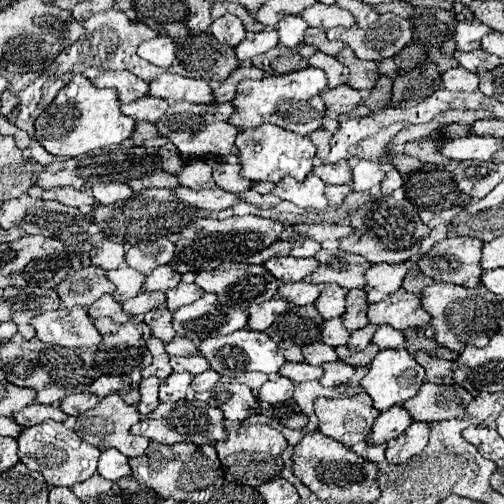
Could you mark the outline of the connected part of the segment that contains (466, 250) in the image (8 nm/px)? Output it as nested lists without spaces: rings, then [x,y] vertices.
[[[445,238],[433,244],[427,254],[419,256],[417,268],[435,282],[475,288],[483,272],[479,266],[481,248],[483,242],[477,238]]]

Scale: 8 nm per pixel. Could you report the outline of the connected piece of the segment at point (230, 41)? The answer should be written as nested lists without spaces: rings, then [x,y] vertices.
[[[225,14],[217,20],[213,20],[211,24],[211,34],[221,42],[221,44],[227,44],[227,46],[237,46],[243,38],[245,38],[245,28],[241,24],[241,20],[233,14]]]

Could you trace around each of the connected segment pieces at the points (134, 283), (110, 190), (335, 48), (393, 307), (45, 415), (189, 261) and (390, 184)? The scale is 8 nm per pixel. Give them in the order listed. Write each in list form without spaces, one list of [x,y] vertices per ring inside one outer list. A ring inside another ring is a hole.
[[[123,266],[123,268],[117,268],[117,270],[109,270],[105,274],[113,284],[115,284],[115,294],[113,298],[121,304],[133,296],[137,296],[141,292],[141,284],[145,282],[145,274],[129,268],[129,266]]]
[[[97,184],[91,188],[99,204],[115,204],[121,198],[129,198],[133,190],[127,184]]]
[[[307,28],[305,30],[305,44],[311,44],[317,50],[321,50],[325,54],[331,54],[331,56],[337,56],[337,52],[341,52],[343,46],[345,46],[341,42],[327,40],[327,36],[325,36],[325,32],[321,28]]]
[[[397,290],[395,294],[385,296],[381,302],[369,304],[367,318],[371,324],[389,324],[395,330],[423,328],[429,322],[429,314],[421,308],[421,302],[415,294]]]
[[[29,404],[27,408],[19,410],[19,412],[13,412],[11,418],[21,426],[21,428],[27,428],[27,426],[33,426],[33,424],[39,424],[39,422],[45,422],[45,420],[57,420],[57,422],[65,422],[67,420],[67,414],[61,412],[59,406],[47,406],[47,404]]]
[[[231,216],[227,220],[199,218],[197,222],[179,232],[179,238],[175,240],[175,254],[169,260],[169,266],[179,274],[197,274],[201,270],[213,270],[223,262],[245,262],[259,250],[277,242],[281,230],[281,222],[261,216]]]
[[[389,170],[389,172],[385,174],[385,178],[381,180],[379,186],[381,186],[383,196],[389,196],[393,190],[397,190],[397,188],[403,186],[403,178],[401,178],[401,174],[397,174],[395,170]]]

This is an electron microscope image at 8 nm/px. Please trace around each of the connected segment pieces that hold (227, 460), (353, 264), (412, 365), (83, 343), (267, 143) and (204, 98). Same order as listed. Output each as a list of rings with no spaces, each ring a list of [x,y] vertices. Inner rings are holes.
[[[239,424],[239,426],[227,426],[225,428],[227,440],[217,442],[215,450],[223,466],[225,480],[247,484],[247,486],[261,486],[265,480],[275,478],[283,470],[281,452],[287,446],[287,440],[283,434],[271,426],[251,426],[251,424]],[[271,462],[271,464],[269,464]]]
[[[319,250],[315,254],[315,260],[319,262],[319,266],[315,272],[311,272],[309,282],[339,284],[347,290],[365,286],[365,276],[361,276],[361,272],[371,266],[365,258],[341,250]]]
[[[379,350],[379,354],[369,364],[369,372],[363,376],[361,386],[373,400],[373,408],[379,412],[385,412],[393,404],[403,404],[405,400],[413,398],[419,390],[419,386],[425,380],[425,370],[413,360],[413,356],[407,350]]]
[[[59,308],[43,312],[31,320],[37,330],[37,338],[47,344],[67,348],[95,348],[101,342],[101,334],[93,326],[85,308]]]
[[[261,124],[255,128],[239,130],[235,144],[239,148],[241,176],[251,182],[259,180],[277,182],[281,176],[293,176],[295,180],[305,180],[305,176],[311,174],[315,146],[307,136],[299,136],[295,132],[283,130],[273,124]]]
[[[161,74],[149,82],[147,96],[153,98],[163,98],[169,102],[177,100],[187,100],[191,104],[205,104],[213,100],[211,84],[207,80],[195,80],[195,78],[185,78],[179,74]]]

